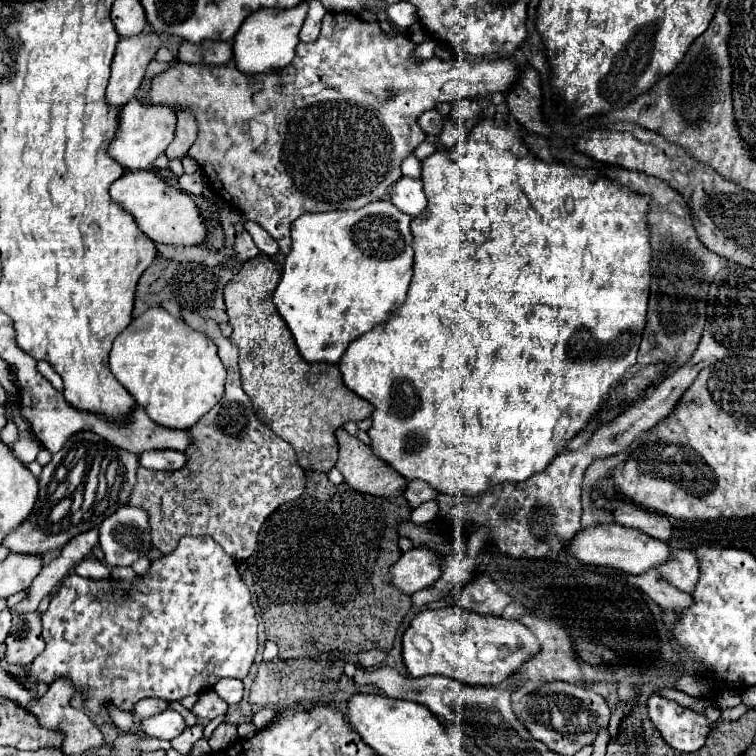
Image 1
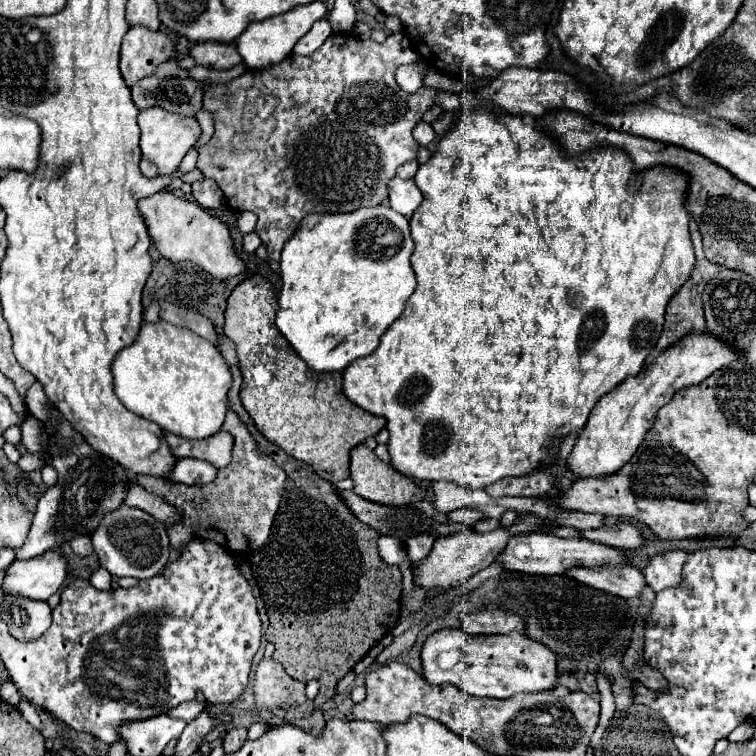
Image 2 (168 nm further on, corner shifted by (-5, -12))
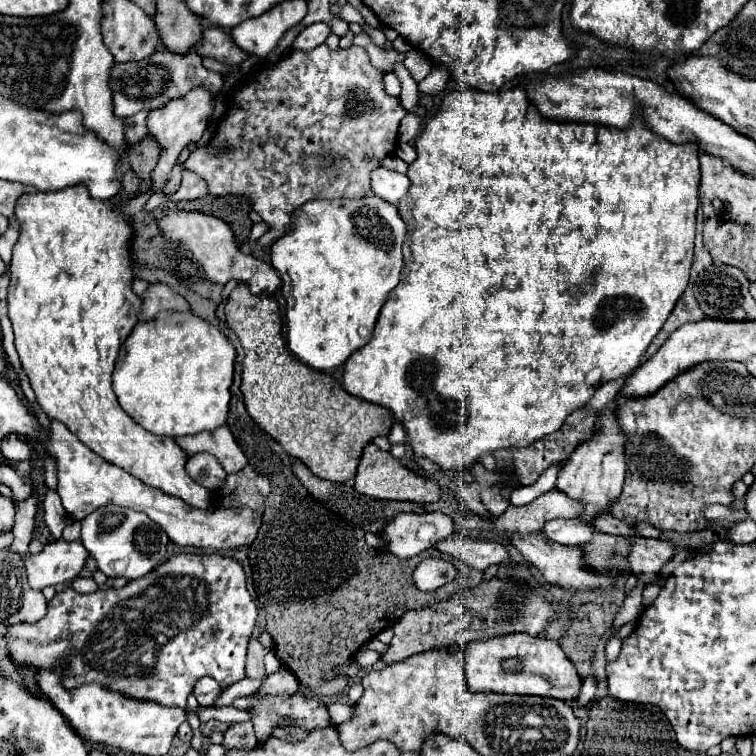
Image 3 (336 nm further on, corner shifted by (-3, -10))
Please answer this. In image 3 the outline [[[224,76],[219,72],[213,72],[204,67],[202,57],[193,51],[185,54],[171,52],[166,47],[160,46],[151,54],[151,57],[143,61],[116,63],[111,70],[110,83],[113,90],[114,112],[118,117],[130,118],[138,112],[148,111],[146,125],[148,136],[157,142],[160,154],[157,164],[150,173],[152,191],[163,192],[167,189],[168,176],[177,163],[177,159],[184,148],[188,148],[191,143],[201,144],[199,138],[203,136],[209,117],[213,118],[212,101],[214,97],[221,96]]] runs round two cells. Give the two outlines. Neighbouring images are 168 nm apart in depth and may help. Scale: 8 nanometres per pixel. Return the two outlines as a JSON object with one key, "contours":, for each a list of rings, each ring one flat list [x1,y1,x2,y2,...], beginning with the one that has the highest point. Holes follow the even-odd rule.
{"contours":[[[160,46,143,61,116,63,111,70,114,112,118,117,130,118,138,112,156,110,176,98,183,98,196,87,208,90,212,97,222,94,224,76,204,67,202,57,193,51,185,54,171,52]],[[196,87,194,90,188,91,183,98,176,98,164,104,161,108,148,111,146,118,146,125,148,136,157,142,160,154,157,164,153,167,150,173,150,180,152,182,152,191,163,192,167,189,168,176,173,170,173,166,177,163,177,159,184,148,188,148,191,143,201,144,199,138,203,136,209,117,213,118,212,101,214,97,203,87]]]}

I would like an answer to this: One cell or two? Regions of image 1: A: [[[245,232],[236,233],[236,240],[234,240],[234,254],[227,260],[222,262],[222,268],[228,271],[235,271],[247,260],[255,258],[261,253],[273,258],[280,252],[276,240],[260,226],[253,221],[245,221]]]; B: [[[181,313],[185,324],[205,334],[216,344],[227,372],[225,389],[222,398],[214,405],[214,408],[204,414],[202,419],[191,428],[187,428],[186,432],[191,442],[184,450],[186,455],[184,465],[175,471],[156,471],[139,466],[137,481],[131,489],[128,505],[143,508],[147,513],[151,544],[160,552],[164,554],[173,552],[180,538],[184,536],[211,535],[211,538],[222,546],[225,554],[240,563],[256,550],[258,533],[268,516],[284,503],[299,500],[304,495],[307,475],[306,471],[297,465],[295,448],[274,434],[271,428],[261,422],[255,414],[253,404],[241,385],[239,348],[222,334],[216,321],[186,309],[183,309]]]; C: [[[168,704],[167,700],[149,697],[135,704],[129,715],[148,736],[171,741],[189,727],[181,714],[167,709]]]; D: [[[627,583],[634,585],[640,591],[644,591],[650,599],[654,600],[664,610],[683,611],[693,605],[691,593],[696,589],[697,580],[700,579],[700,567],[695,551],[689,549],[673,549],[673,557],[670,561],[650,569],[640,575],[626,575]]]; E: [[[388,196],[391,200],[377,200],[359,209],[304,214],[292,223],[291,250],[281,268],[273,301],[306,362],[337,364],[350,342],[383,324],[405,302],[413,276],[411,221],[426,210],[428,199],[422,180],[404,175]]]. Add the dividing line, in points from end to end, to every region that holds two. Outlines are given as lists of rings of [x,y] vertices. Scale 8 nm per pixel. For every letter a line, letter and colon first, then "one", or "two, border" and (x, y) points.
A: two, border (245, 231), (252, 237), (253, 242), (261, 252)
B: one
C: two, border (166, 708), (164, 711), (159, 711), (137, 722)
D: two, border (657, 568), (657, 571), (669, 583), (690, 594)
E: two, border (390, 201), (401, 210), (412, 219)

